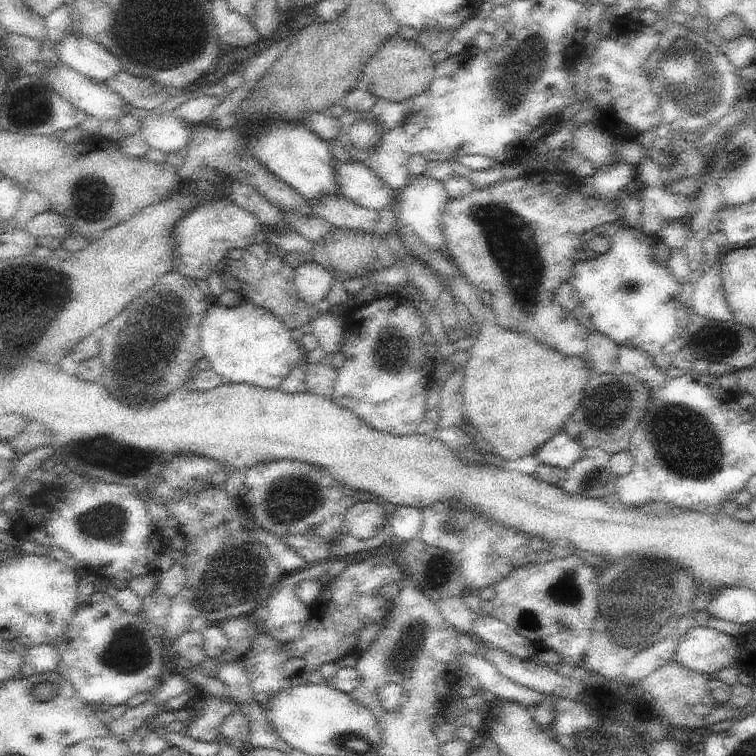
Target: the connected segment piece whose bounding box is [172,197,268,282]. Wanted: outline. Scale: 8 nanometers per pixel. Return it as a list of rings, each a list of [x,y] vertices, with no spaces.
[[[214,198],[210,202],[198,202],[192,212],[180,218],[172,230],[174,238],[174,258],[172,258],[172,271],[191,277],[197,282],[206,280],[210,272],[223,260],[230,249],[246,249],[246,246],[268,242],[266,234],[262,232],[260,220],[237,206],[232,200]]]

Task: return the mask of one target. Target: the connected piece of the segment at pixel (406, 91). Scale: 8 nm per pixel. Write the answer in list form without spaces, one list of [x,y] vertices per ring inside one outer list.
[[[399,33],[384,40],[378,52],[370,58],[362,74],[361,86],[378,99],[400,103],[426,92],[433,82],[434,72],[432,52],[426,50],[418,40],[406,40]]]

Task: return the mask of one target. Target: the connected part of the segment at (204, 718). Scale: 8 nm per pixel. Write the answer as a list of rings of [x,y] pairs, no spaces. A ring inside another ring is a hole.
[[[206,694],[206,708],[204,714],[195,716],[188,723],[188,734],[194,740],[215,742],[220,736],[220,726],[224,718],[228,718],[232,712],[238,712],[237,705],[225,696],[215,697]]]

